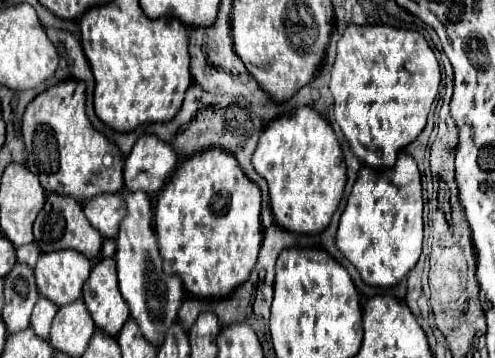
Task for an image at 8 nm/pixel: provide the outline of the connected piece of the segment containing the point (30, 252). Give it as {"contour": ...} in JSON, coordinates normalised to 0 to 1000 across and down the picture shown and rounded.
{"contour":[[[59,682],[59,687],[42,687],[42,693],[34,693],[34,726],[38,726],[38,732],[51,732],[59,749],[71,743],[75,721],[79,721],[79,698],[71,693],[71,682]]]}

